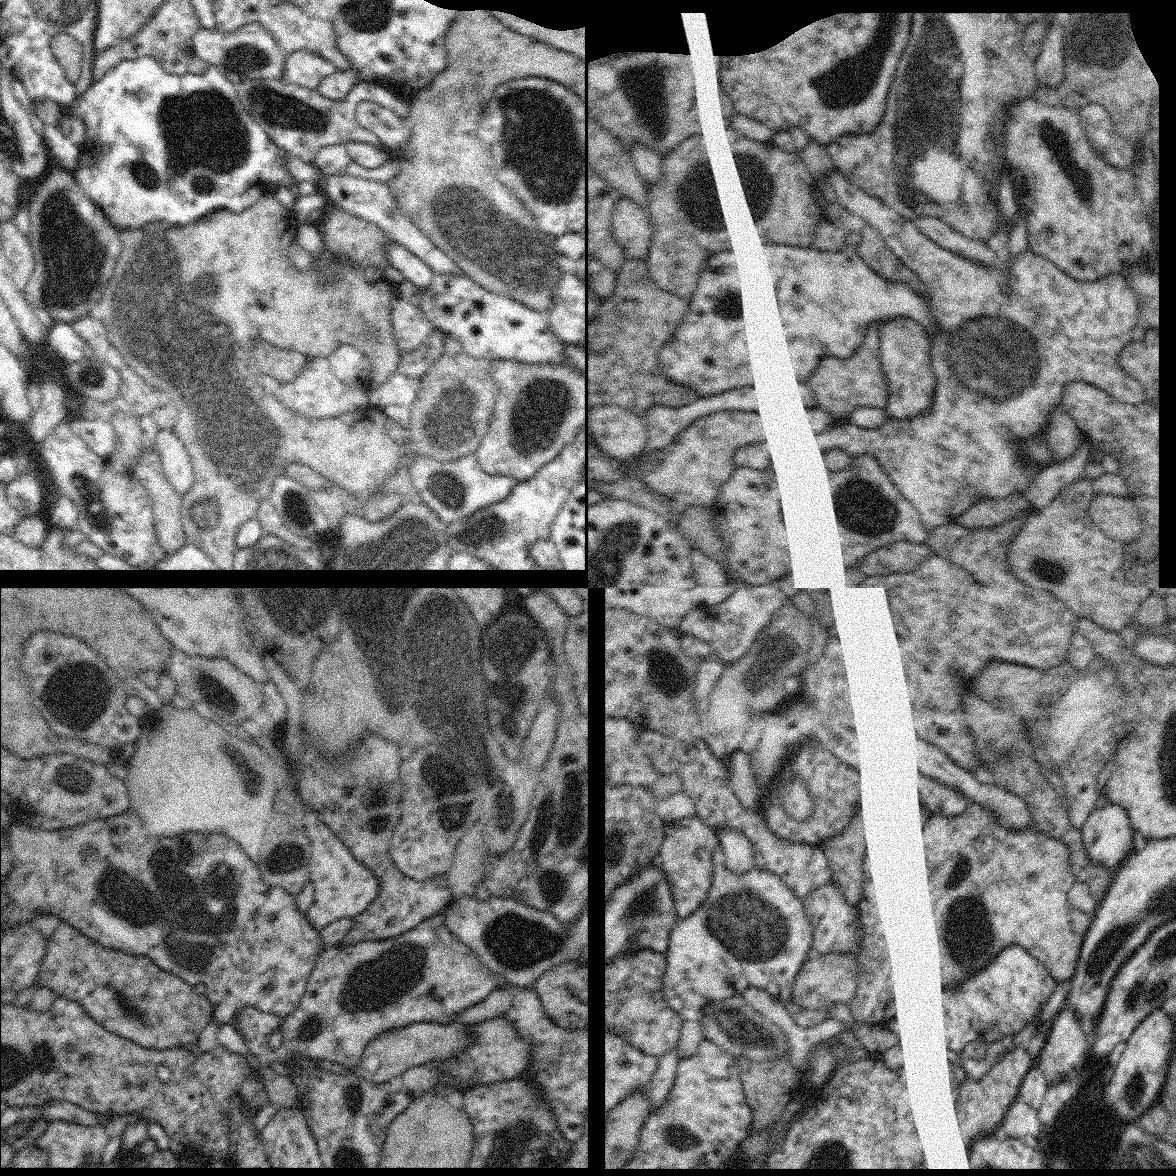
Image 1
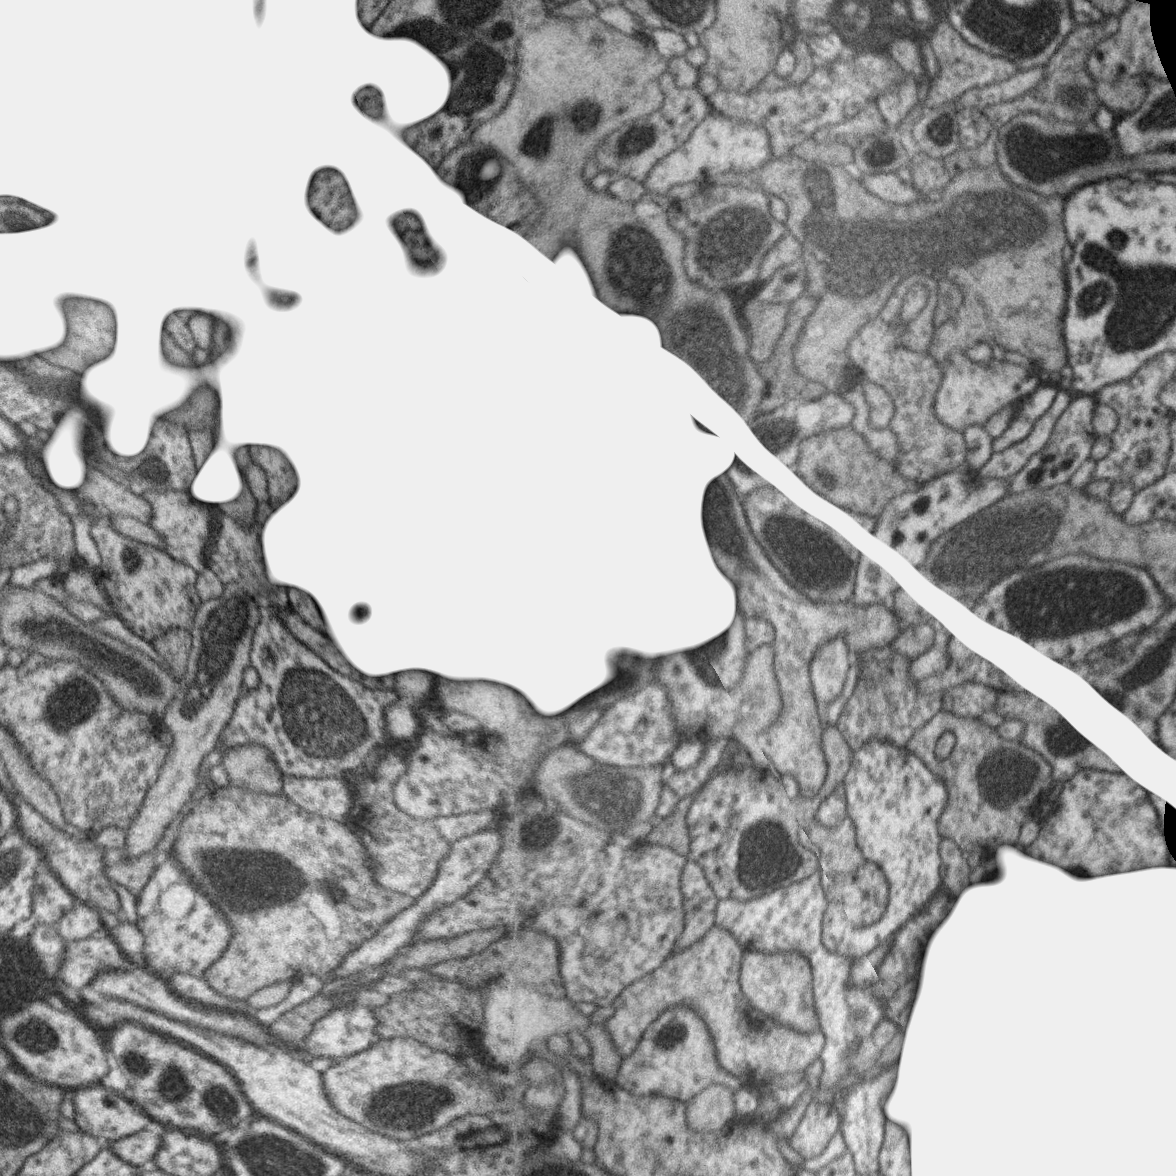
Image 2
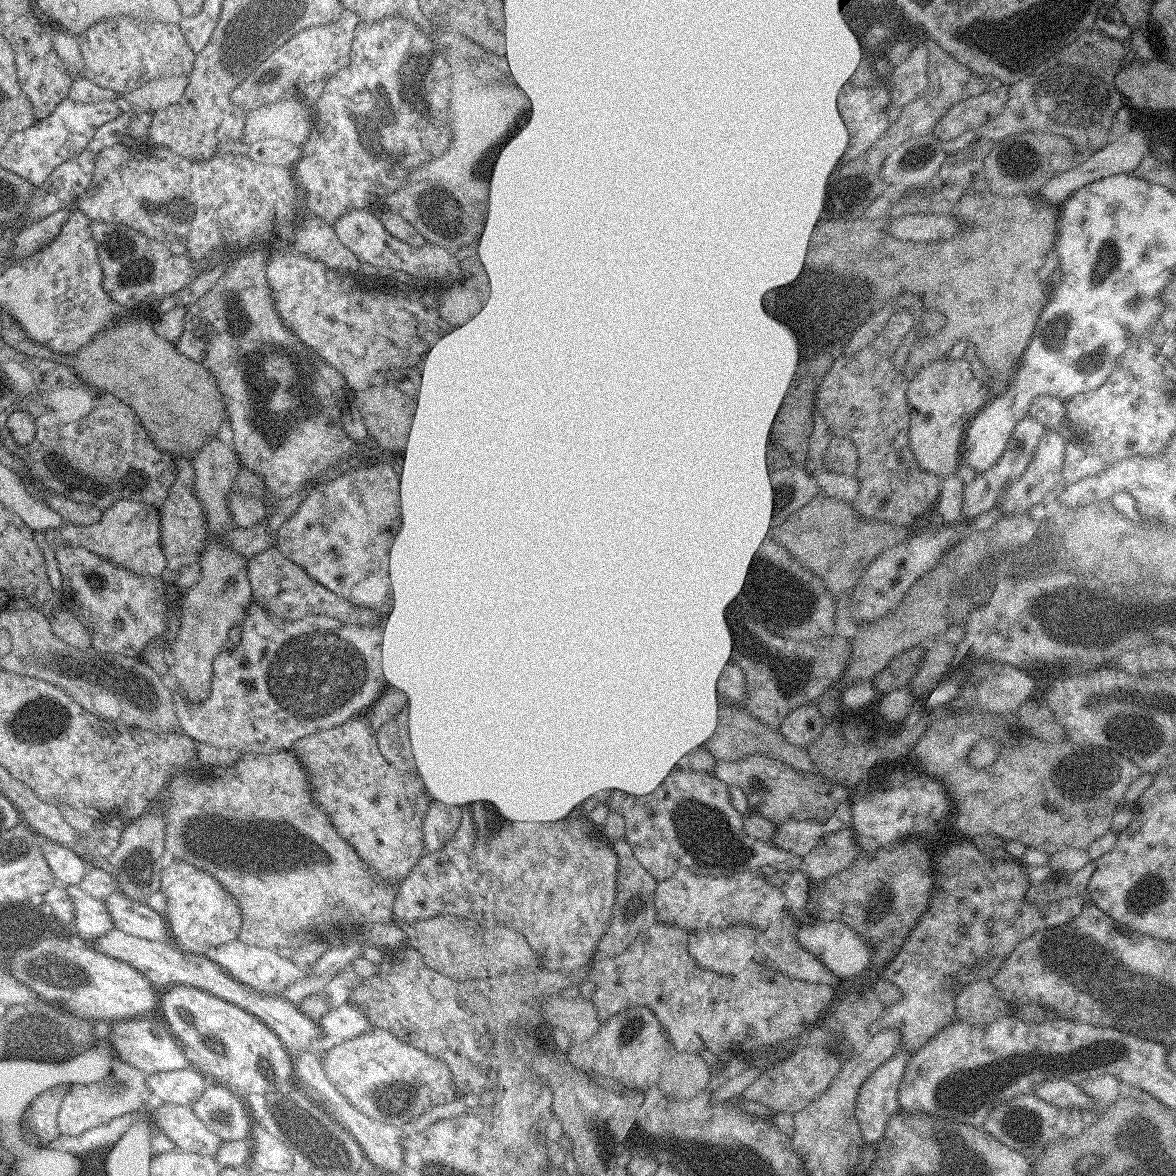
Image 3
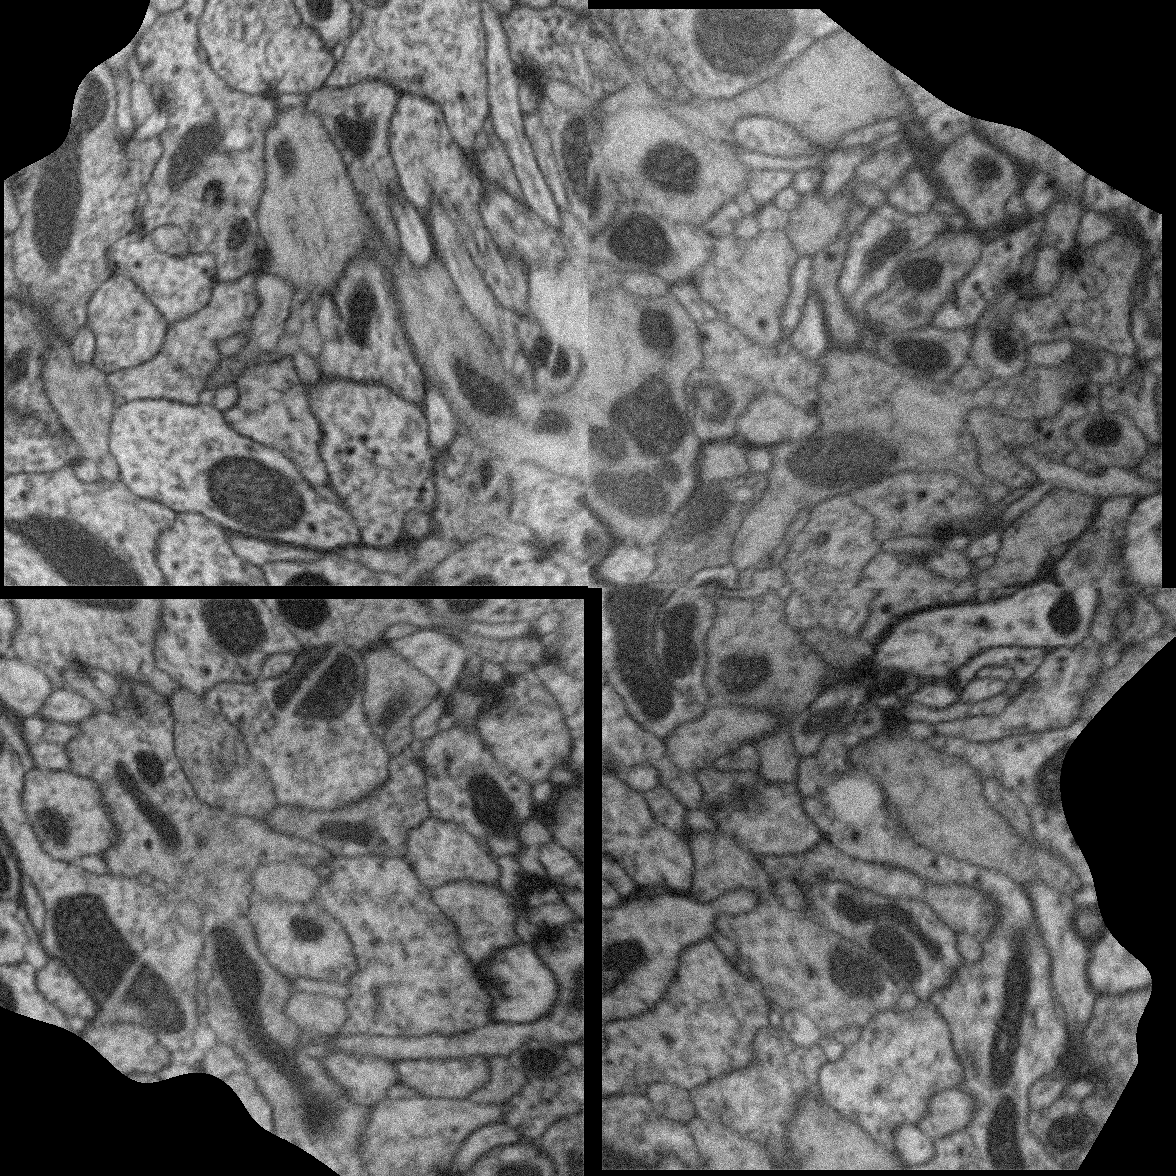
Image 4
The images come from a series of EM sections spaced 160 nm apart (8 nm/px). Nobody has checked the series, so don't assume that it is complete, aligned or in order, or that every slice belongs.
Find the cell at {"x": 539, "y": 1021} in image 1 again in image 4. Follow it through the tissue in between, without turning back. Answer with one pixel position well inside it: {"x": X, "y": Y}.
{"x": 179, "y": 287}

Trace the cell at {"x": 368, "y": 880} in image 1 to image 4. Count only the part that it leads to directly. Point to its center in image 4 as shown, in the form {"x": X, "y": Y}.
{"x": 506, "y": 115}

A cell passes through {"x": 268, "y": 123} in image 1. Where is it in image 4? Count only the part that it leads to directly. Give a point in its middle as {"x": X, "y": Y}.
{"x": 1051, "y": 696}

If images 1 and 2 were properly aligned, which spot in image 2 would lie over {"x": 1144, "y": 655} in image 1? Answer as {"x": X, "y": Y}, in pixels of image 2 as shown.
{"x": 561, "y": 1063}

